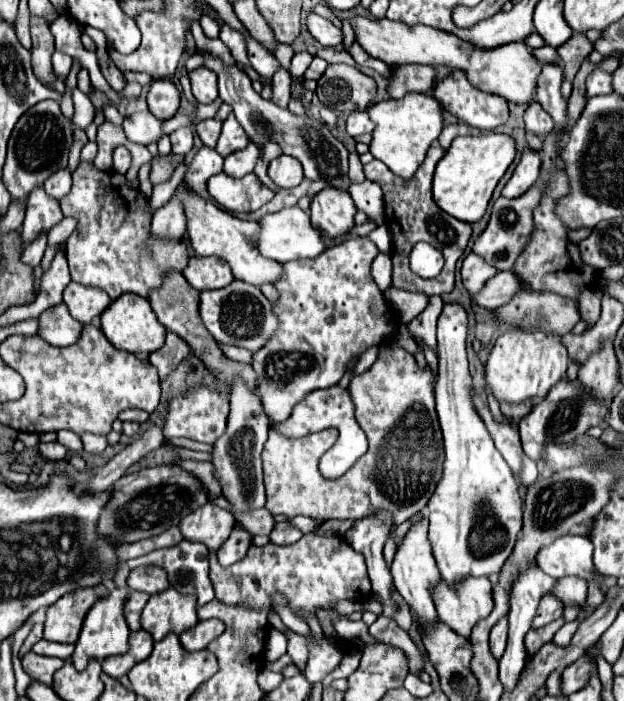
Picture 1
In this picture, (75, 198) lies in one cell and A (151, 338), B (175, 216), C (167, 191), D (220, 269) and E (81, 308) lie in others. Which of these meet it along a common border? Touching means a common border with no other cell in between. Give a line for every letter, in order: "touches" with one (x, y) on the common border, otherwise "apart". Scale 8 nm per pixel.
A: touches (133, 293)
B: touches (156, 238)
C: touches (149, 208)
D: touches (184, 265)
E: touches (93, 287)

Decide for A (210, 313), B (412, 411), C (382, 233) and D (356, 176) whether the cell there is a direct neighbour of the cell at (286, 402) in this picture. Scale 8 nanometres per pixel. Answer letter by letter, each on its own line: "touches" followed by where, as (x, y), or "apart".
A: touches (274, 329)
B: touches (385, 341)
C: touches (373, 243)
D: apart

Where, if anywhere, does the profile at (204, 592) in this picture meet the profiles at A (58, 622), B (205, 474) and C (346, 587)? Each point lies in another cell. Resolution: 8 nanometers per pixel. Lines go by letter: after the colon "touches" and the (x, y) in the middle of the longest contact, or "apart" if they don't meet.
A: apart
B: apart
C: touches (209, 576)

